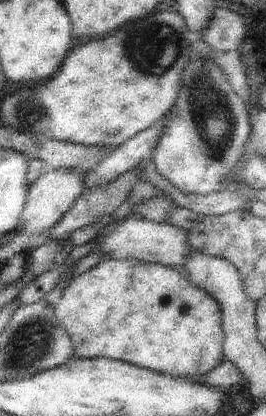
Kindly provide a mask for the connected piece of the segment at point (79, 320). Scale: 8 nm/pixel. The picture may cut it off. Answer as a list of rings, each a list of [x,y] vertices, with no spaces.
[[[103,259],[64,286],[55,312],[57,322],[70,336],[75,358],[117,359],[160,373],[193,379],[202,377],[225,360],[225,335],[218,301],[189,282],[176,267],[133,259]]]

